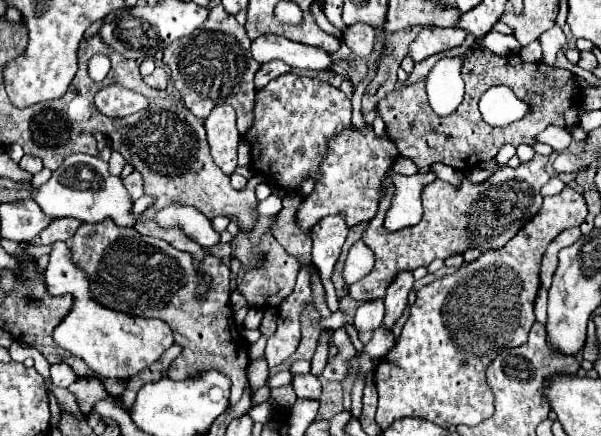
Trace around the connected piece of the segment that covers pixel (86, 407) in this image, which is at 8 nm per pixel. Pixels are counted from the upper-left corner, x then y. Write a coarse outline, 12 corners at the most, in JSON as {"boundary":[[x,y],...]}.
{"boundary":[[79,377],[69,389],[87,415],[109,397],[97,377]]}

